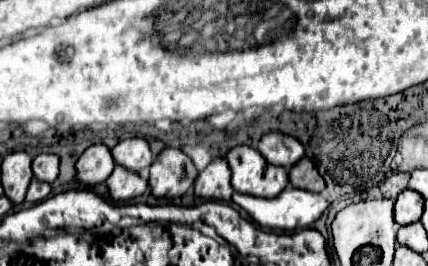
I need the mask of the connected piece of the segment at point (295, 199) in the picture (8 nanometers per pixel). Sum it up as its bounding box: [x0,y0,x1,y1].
[232,186,328,230]

